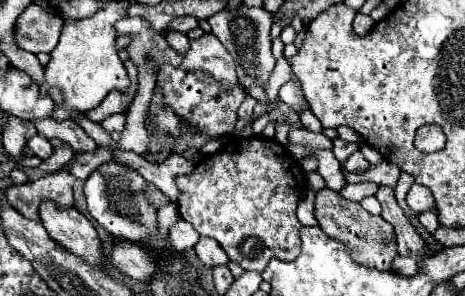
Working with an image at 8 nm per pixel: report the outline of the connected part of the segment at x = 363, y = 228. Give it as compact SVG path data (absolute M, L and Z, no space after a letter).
M322 188L316 194L316 210L314 210L314 214L316 214L318 226L328 236L344 242L348 246L348 250L352 252L356 262L360 262L364 266L374 266L378 270L390 270L390 262L394 260L394 256L398 252L396 252L394 246L382 246L384 238L394 242L394 230L382 216L374 216L374 214L366 212L358 202L350 202L350 200L342 198L340 192L336 192L332 188Z

